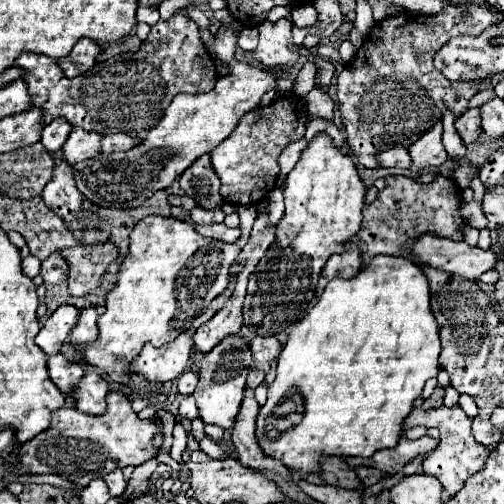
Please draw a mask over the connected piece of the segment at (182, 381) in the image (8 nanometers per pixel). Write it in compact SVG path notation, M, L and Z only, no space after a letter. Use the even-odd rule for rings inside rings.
M194 371L182 373L180 379L178 379L178 393L180 395L192 395L196 385L198 385L198 375Z

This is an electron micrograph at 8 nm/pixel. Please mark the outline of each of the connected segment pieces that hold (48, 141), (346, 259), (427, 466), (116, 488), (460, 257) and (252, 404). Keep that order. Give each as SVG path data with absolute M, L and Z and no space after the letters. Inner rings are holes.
M54 119L52 123L48 123L44 127L40 141L50 153L56 153L66 143L70 131L72 131L72 127L70 127L70 123L66 123L66 119Z
M358 249L346 251L342 255L332 255L332 259L322 269L322 275L320 275L320 281L316 287L316 295L320 295L324 291L324 287L330 279L334 279L334 277L352 279L352 275L358 275L360 269L362 269L362 259L360 259Z
M458 405L452 407L452 409L450 407L440 407L440 409L430 409L430 411L422 411L422 409L416 407L416 409L412 409L410 417L406 419L404 429L410 429L414 425L436 427L440 431L440 445L438 445L438 449L424 459L424 473L436 477L442 483L446 495L450 495L450 497L456 495L462 489L464 481L470 475L474 475L474 473L478 473L482 469L482 465L486 463L486 459L490 455L490 451L484 445L474 443L472 419Z
M112 471L112 473L108 473L108 475L104 477L104 481L108 483L112 497L120 497L120 495L124 493L124 489L126 489L126 481L124 481L122 471Z
M422 235L412 247L412 253L430 267L460 275L468 281L478 281L478 277L496 267L496 255L488 249L470 247L466 241L440 239L436 235Z
M246 389L236 425L232 429L232 443L238 451L238 459L242 465L246 465L250 469L270 469L270 471L274 471L290 481L292 479L290 471L280 461L274 461L274 459L262 455L262 451L258 447L256 433L254 433L258 409L260 409L260 405L254 399L254 389Z

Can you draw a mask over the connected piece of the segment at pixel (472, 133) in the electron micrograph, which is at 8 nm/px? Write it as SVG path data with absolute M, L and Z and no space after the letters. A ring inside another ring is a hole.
M468 109L458 121L456 121L456 129L462 137L464 143L472 143L478 139L478 135L482 133L482 125L480 125L480 111L478 109Z

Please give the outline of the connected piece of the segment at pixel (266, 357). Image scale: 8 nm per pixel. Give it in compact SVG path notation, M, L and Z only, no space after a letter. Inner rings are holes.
M254 337L248 345L252 349L254 359L260 361L260 369L264 369L264 371L270 369L270 363L282 349L282 345L276 341L276 337Z

